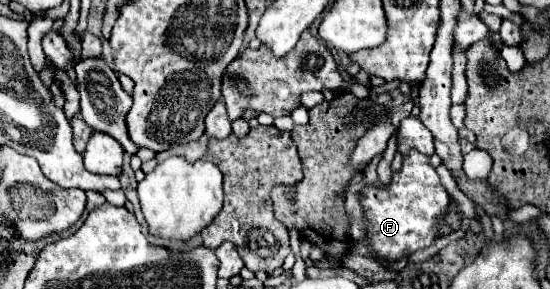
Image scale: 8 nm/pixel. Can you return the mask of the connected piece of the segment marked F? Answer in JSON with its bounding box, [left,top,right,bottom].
[361,150,449,260]

